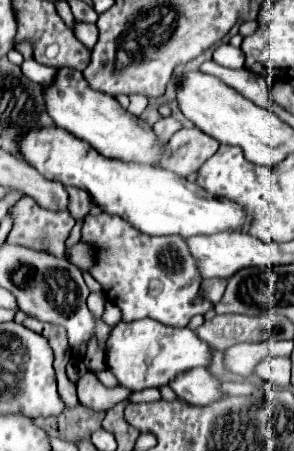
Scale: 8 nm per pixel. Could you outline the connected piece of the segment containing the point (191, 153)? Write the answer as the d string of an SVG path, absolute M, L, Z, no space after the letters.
M182 128L170 138L168 156L164 156L160 168L172 170L186 178L196 172L216 150L218 140L210 138L198 128Z

